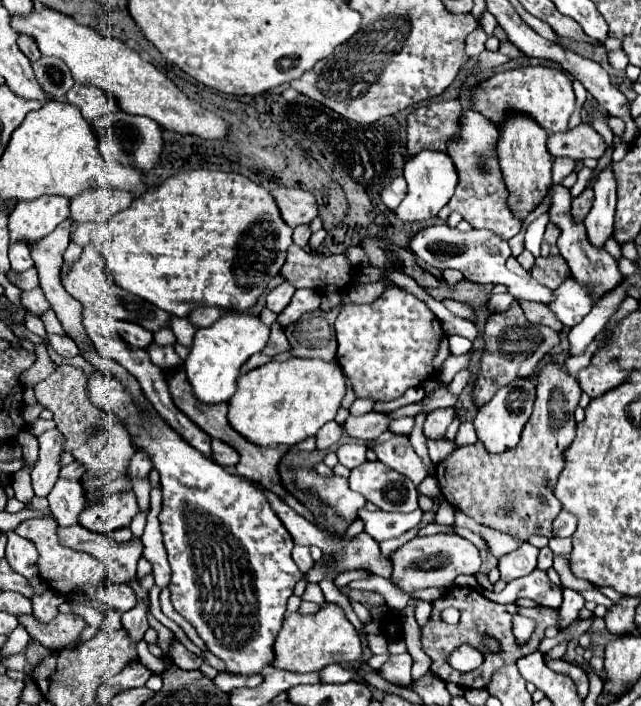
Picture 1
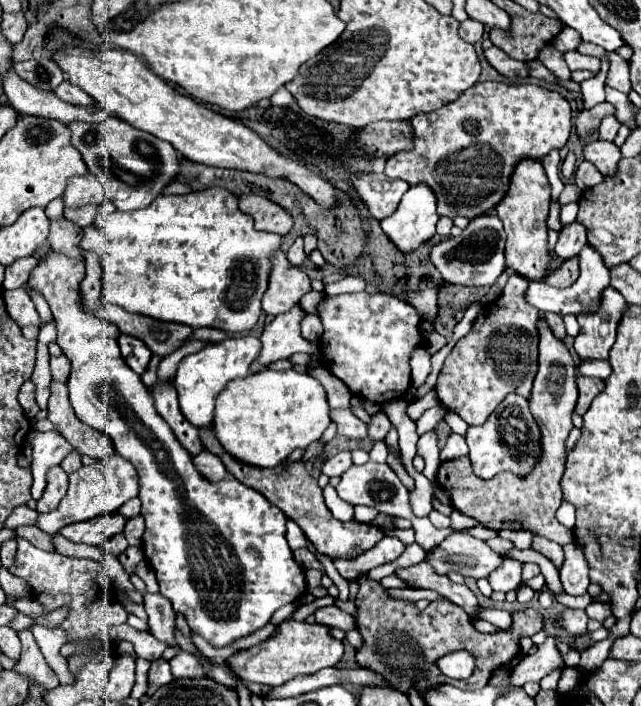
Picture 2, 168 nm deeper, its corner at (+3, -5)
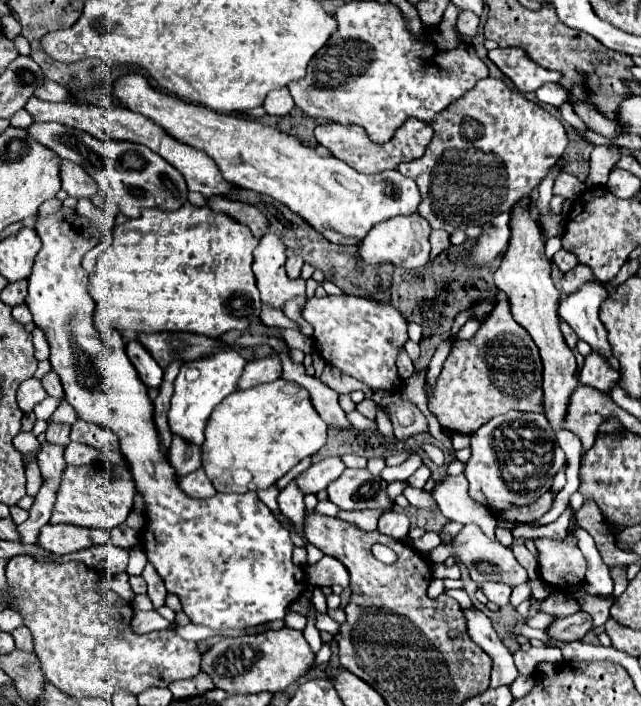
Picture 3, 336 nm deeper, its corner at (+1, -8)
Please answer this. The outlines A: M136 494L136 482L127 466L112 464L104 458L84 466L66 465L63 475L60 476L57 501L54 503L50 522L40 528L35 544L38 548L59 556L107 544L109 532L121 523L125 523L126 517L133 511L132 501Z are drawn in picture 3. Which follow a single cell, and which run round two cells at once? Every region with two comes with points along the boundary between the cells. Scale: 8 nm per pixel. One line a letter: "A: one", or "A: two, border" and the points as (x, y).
A: two, border (49, 523), (76, 524), (85, 527), (102, 528), (108, 532)

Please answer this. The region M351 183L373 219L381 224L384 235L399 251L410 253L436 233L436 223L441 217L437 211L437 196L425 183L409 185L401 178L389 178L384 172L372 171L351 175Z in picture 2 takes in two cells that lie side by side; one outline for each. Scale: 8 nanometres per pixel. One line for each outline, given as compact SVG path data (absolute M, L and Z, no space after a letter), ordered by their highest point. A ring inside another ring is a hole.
M384 172L351 175L351 183L359 199L377 221L396 211L402 196L410 188L408 182L401 178L389 178Z
M425 183L410 185L410 188L402 196L400 205L390 216L379 221L384 235L391 243L398 247L399 251L410 253L416 248L430 240L436 233L436 223L439 216L437 211L437 196L434 190Z

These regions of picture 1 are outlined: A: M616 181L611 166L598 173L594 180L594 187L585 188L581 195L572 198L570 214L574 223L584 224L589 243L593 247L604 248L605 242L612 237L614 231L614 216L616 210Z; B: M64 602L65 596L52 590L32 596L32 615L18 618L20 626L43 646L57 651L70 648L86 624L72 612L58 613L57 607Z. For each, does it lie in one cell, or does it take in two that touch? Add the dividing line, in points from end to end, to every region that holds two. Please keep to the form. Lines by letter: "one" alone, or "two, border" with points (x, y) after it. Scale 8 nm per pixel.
A: two, border (592, 189), (594, 196), (591, 207), (584, 218), (584, 223)
B: two, border (58, 613), (50, 621), (43, 624), (31, 616)

